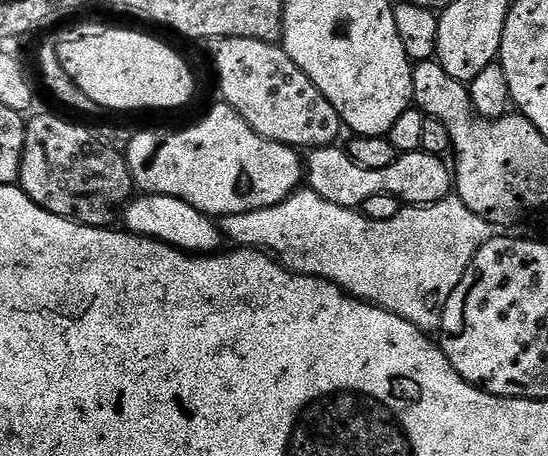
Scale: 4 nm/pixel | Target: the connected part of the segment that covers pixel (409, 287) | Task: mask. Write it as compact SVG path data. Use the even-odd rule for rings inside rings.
M297 191L274 207L221 217L218 224L221 234L237 246L259 249L294 273L330 281L359 301L382 307L425 331L439 330L446 303L450 295L454 295L454 287L462 283L474 255L490 236L488 222L474 215L474 211L455 195L433 205L404 207L394 219L375 221L364 216L363 212L338 207L317 193Z

